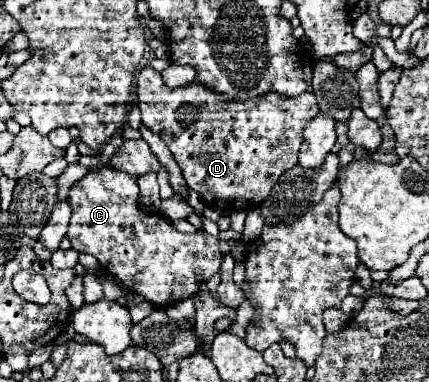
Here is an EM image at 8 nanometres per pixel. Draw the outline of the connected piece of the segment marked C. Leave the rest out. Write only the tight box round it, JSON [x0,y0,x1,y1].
[68,167,222,307]

